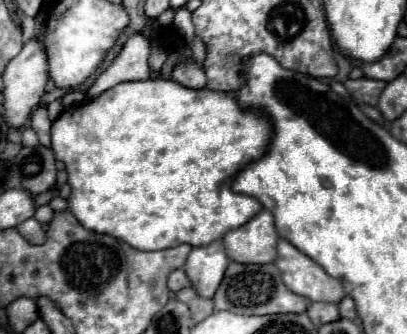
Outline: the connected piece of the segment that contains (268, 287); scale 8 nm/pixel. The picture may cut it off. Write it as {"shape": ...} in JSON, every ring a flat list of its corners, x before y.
{"shape":[[231,262,219,290,213,296,215,310,229,310,235,314,301,314,307,312,309,300,293,294,279,276,275,264,235,264]]}

